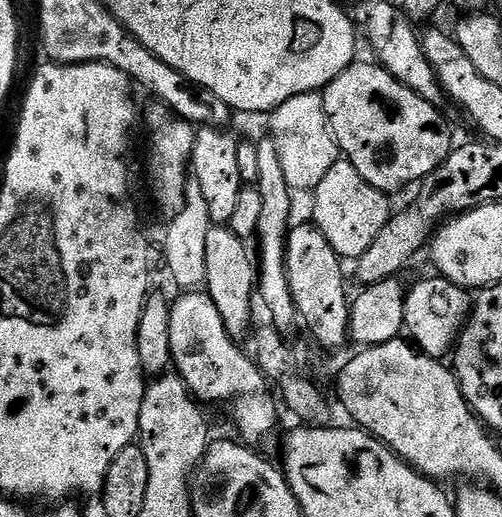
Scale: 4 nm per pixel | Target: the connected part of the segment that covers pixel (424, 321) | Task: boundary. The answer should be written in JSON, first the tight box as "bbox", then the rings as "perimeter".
{"bbox":[404,277,471,359],"perimeter":[[[440,277],[415,284],[406,292],[404,326],[416,346],[429,357],[441,359],[450,354],[458,342],[463,326],[470,316],[471,297],[468,290],[457,287]]]}

